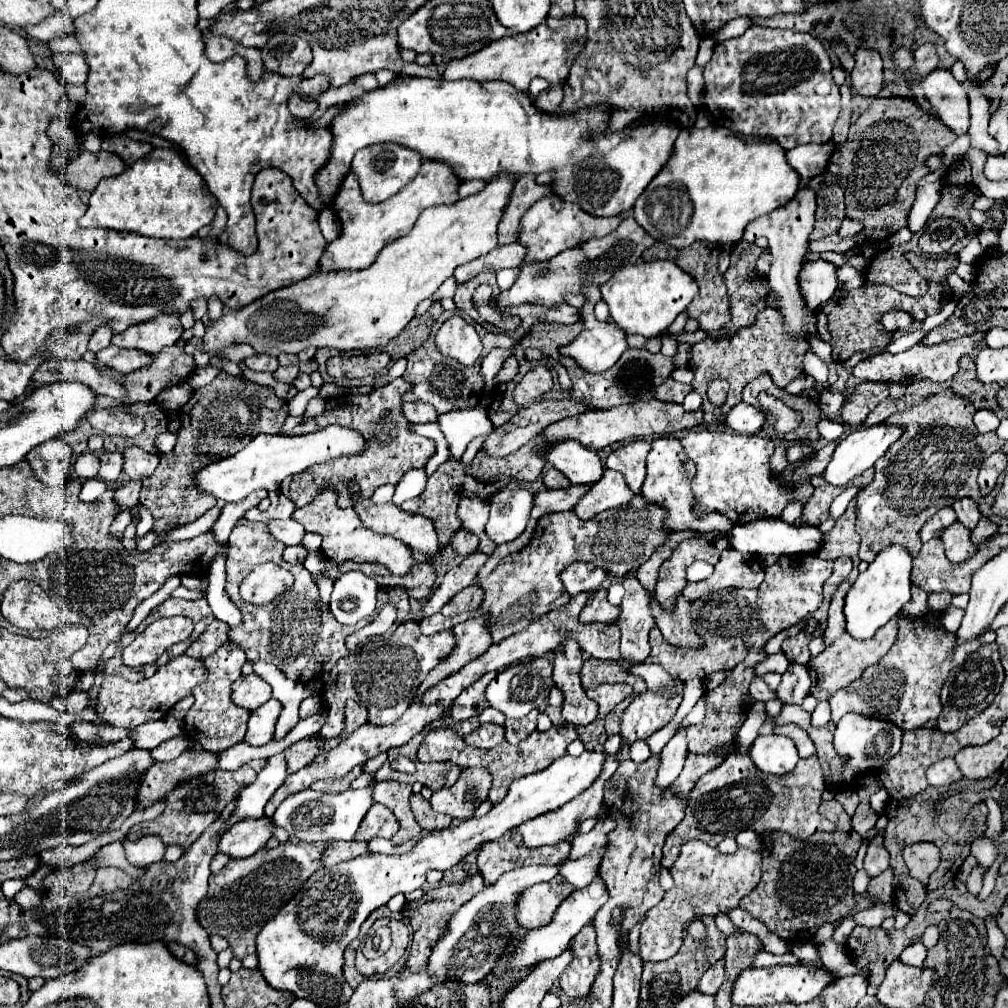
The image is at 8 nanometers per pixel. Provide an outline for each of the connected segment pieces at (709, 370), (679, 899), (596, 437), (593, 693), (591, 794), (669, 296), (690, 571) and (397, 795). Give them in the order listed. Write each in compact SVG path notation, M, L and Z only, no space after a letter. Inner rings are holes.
M764 309L752 327L736 331L734 337L718 339L718 341L704 339L704 341L692 345L692 357L688 361L688 365L694 371L692 387L694 387L694 391L698 391L702 395L702 399L704 399L702 409L706 413L712 413L716 417L724 417L736 403L742 401L742 389L752 379L768 373L772 377L772 383L776 387L784 389L790 381L800 377L802 375L802 359L804 359L806 351L808 351L808 341L804 343L802 339L792 339L792 335L788 335L788 331L784 331L784 319L780 319L780 311ZM716 377L722 377L730 383L728 399L722 407L714 407L706 397L708 383L714 381Z
M688 841L680 849L678 859L668 869L674 879L674 887L664 893L664 899L646 913L646 919L640 927L640 957L644 961L666 961L684 943L684 931L692 919L704 915L728 915L738 907L740 899L746 897L760 881L760 853L738 847L734 855L722 855L718 849L712 849L700 841Z
M650 399L648 403L618 405L618 407L612 407L612 409L592 409L592 411L586 411L584 415L562 419L562 421L548 425L542 431L542 435L546 439L544 443L560 443L560 439L576 439L584 447L588 447L592 451L600 451L600 449L616 443L616 441L624 441L624 439L630 439L630 437L674 435L682 429L692 429L692 427L700 425L702 415L704 415L702 409L696 411L696 413L686 413L682 405Z
M626 683L620 685L600 685L596 689L588 689L586 695L590 699L594 699L600 705L600 713L598 713L598 723L602 723L602 719L626 697L632 695L632 687Z
M606 755L604 759L604 771L600 773L600 779L596 779L596 783L592 783L592 787L588 787L588 791L582 791L576 799L568 801L566 805L562 805L562 809L556 809L556 811L550 811L550 813L544 813L532 821L526 821L522 823L520 827L516 827L522 837L524 837L524 843L526 847L542 847L542 845L556 845L560 841L566 841L568 837L576 837L578 833L578 823L588 819L588 817L598 817L598 811L602 807L602 801L604 801L604 785L606 781L616 773L616 767L618 767L618 759L616 755Z
M640 261L618 269L612 279L602 285L602 299L608 303L610 315L620 329L654 337L672 325L676 315L690 305L696 291L696 281L672 261Z
M695 561L687 568L686 577L689 582L697 582L708 578L714 571L714 567L703 561Z
M376 781L376 787L374 787L374 801L388 807L398 823L400 823L400 829L398 833L390 839L394 845L402 845L410 839L414 839L422 827L416 823L414 815L412 815L412 809L410 809L410 803L408 803L408 797L412 793L412 785L410 783L396 783L396 781Z

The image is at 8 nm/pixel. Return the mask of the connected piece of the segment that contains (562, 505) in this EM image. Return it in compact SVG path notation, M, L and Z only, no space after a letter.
M570 485L568 489L544 489L540 493L534 495L534 507L532 507L532 519L540 519L544 515L550 513L558 513L558 511L568 511L576 505L576 501L590 491L590 487L586 485Z

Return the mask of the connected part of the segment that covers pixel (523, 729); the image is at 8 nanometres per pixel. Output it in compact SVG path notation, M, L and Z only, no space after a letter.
M538 709L520 719L506 719L504 723L506 741L512 745L518 745L520 741L524 741L530 733L536 731L536 719L538 719Z

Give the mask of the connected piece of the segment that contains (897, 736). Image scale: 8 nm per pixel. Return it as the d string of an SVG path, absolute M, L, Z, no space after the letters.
M848 713L840 719L834 733L834 749L844 759L844 781L850 781L854 775L880 769L892 755L900 751L902 745L902 731L894 723L862 717L858 713Z

